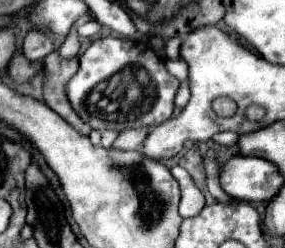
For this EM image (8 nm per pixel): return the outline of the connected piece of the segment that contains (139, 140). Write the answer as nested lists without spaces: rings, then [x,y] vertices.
[[[139,127],[139,129],[127,129],[127,131],[121,131],[121,135],[119,135],[119,139],[113,143],[113,147],[141,151],[143,141],[147,139],[147,135],[149,135],[149,127]]]

